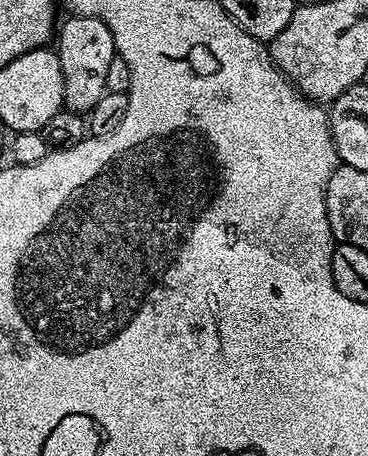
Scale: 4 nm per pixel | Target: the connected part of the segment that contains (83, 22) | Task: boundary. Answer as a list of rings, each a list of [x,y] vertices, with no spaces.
[[[79,16],[68,17],[65,25],[60,25],[59,35],[55,40],[55,51],[59,58],[59,66],[63,70],[63,94],[65,108],[70,112],[87,114],[103,98],[105,79],[111,62],[117,56],[117,47],[111,38],[111,30],[99,18]]]

